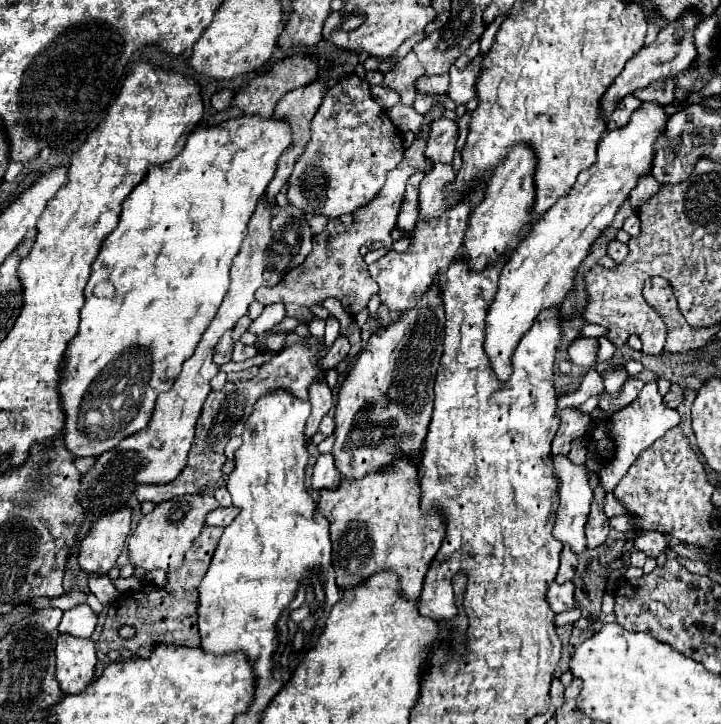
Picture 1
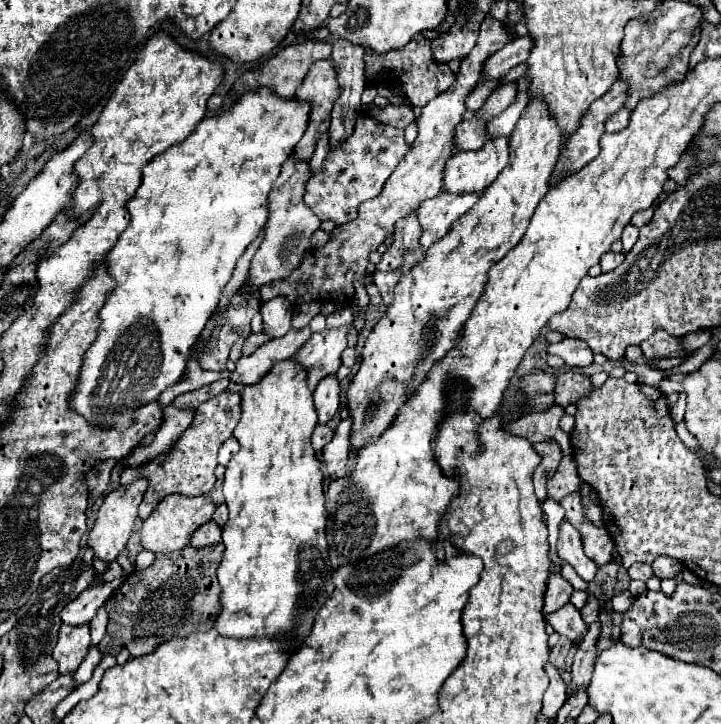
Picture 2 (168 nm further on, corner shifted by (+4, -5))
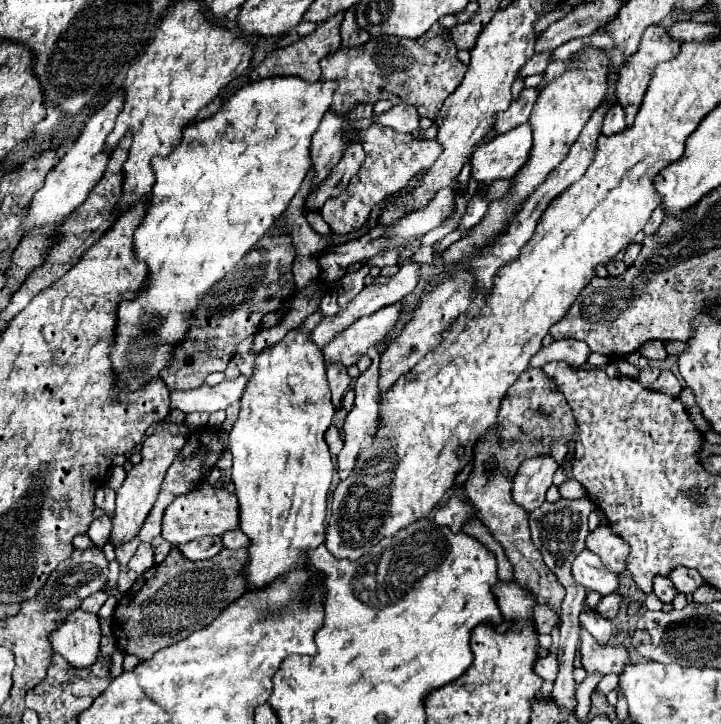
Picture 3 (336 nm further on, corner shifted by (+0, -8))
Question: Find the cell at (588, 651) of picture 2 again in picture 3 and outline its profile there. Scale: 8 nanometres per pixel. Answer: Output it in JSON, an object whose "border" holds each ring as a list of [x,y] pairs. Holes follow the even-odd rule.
{"border":[[[585,610],[585,612],[579,616],[579,620],[581,620],[581,626],[583,626],[587,632],[591,632],[591,636],[597,640],[597,644],[605,646],[605,644],[609,642],[611,630],[613,630],[611,620],[605,620],[605,618],[597,616],[593,610]]]}

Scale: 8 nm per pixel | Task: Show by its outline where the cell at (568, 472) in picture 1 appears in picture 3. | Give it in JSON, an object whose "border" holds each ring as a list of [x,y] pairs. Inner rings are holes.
{"border":[[[589,550],[579,552],[579,556],[573,560],[571,574],[577,584],[585,586],[587,590],[599,592],[601,596],[607,596],[617,590],[617,574],[607,572],[607,568],[601,564],[599,556],[595,556]]]}

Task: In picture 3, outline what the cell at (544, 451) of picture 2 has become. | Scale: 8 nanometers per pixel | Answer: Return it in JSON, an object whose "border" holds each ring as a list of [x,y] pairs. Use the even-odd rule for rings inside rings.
{"border":[[[549,454],[523,462],[513,478],[513,500],[527,512],[539,508],[545,502],[545,492],[553,484],[557,468],[559,464]]]}

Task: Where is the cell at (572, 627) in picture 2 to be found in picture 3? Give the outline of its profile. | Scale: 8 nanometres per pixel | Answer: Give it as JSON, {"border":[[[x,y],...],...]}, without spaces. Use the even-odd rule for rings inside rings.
{"border":[[[581,630],[579,652],[581,652],[581,664],[587,674],[595,674],[595,672],[619,674],[619,672],[623,672],[623,666],[629,664],[625,646],[609,646],[607,644],[607,648],[599,648],[595,644],[595,638],[587,630]]]}

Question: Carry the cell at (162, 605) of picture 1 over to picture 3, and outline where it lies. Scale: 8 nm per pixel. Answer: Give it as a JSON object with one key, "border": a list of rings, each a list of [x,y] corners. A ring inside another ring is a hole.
{"border":[[[173,546],[167,558],[141,574],[117,602],[113,612],[113,638],[117,648],[123,654],[149,660],[161,648],[167,648],[209,626],[231,602],[247,592],[247,586],[243,584],[245,558],[245,548],[225,548],[209,560],[193,562]]]}

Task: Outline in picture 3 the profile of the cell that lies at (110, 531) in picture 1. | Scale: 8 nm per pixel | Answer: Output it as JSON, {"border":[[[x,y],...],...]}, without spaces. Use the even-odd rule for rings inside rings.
{"border":[[[159,422],[159,424],[153,424],[151,430],[147,432],[143,444],[141,444],[141,456],[143,460],[139,464],[135,464],[129,472],[127,472],[127,478],[123,482],[123,486],[117,490],[117,508],[115,508],[115,514],[113,514],[113,528],[111,528],[111,536],[109,536],[109,544],[111,546],[121,546],[129,540],[133,540],[147,514],[149,514],[149,508],[151,504],[155,504],[155,496],[159,494],[159,486],[163,482],[163,476],[167,472],[167,468],[171,466],[171,460],[175,456],[175,452],[179,452],[183,440],[187,438],[187,432],[191,432],[189,426],[185,424],[171,424],[171,422]]]}

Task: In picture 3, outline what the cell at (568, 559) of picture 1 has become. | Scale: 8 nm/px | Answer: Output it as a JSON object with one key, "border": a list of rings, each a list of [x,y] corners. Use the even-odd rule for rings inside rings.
{"border":[[[537,604],[533,612],[533,620],[535,620],[535,628],[541,634],[551,634],[551,630],[559,624],[559,616],[555,608],[551,608],[549,604]]]}

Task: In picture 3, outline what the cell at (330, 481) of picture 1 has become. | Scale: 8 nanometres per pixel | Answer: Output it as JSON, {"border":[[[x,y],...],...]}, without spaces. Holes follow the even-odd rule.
{"border":[[[376,347],[369,348],[369,357],[372,359],[372,364],[369,370],[361,372],[357,382],[355,382],[355,404],[353,410],[347,414],[345,424],[343,424],[343,434],[345,434],[345,444],[343,450],[337,456],[337,464],[339,464],[339,478],[347,478],[355,466],[355,460],[359,458],[359,454],[363,450],[367,450],[373,444],[375,432],[377,432],[377,418],[379,418],[379,390],[377,390],[377,380],[379,380],[379,352]]]}

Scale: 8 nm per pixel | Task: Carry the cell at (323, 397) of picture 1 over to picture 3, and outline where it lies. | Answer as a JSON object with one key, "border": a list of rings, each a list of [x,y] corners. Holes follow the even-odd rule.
{"border":[[[329,364],[327,366],[327,380],[329,380],[329,390],[331,390],[331,402],[333,402],[335,410],[339,410],[343,394],[351,384],[347,368],[343,368],[339,364]]]}

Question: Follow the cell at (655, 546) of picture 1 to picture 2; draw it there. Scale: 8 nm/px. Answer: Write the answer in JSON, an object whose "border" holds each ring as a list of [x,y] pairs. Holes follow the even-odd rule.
{"border":[[[657,557],[651,567],[659,579],[675,579],[683,571],[683,563],[675,561],[673,557]]]}

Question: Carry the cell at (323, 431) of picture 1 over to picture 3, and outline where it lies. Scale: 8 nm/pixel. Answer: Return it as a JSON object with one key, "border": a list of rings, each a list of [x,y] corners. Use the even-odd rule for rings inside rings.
{"border":[[[331,426],[327,432],[325,432],[325,440],[329,444],[329,450],[331,450],[331,456],[337,456],[343,448],[343,440],[339,436],[339,430],[335,426]]]}

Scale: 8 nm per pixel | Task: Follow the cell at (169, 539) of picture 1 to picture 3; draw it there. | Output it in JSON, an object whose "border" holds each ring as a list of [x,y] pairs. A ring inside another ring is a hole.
{"border":[[[205,482],[205,484],[199,484],[199,488],[193,488],[191,492],[177,496],[177,502],[169,504],[169,508],[163,514],[161,538],[171,542],[173,546],[179,546],[203,536],[221,536],[223,532],[237,528],[237,514],[239,514],[239,506],[237,506],[235,494]]]}

